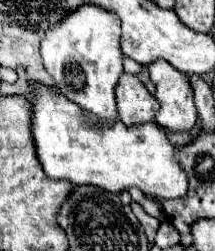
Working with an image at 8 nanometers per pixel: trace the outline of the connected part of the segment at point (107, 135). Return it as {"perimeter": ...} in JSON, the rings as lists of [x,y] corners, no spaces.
{"perimeter":[[[31,82],[31,92],[27,94],[31,100],[31,134],[35,144],[37,160],[51,180],[67,180],[71,184],[89,184],[99,186],[109,192],[121,192],[125,188],[137,186],[143,194],[153,198],[181,198],[187,192],[187,176],[181,166],[173,158],[173,146],[167,136],[157,128],[155,122],[125,126],[115,122],[111,128],[95,130],[83,124],[83,114],[77,104],[67,100],[55,86],[45,86],[41,82]]]}

